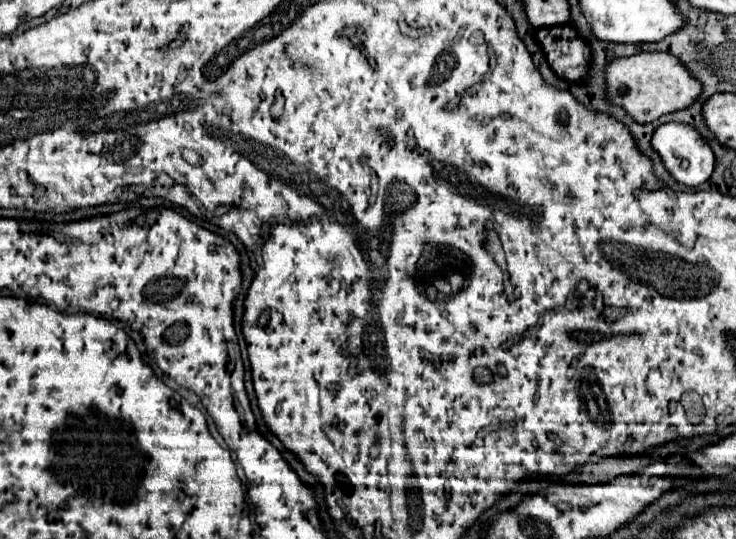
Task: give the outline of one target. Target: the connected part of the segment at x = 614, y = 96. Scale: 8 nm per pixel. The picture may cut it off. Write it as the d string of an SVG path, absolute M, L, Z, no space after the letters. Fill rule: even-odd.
M643 52L627 58L617 58L605 66L605 100L623 108L639 124L647 124L663 114L683 110L693 104L697 96L699 82L691 80L683 64L665 52Z

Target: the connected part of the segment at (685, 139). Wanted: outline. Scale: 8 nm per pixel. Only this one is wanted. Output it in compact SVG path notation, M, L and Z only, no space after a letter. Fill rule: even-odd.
M669 122L669 124L661 124L651 138L651 146L653 150L659 154L659 158L663 160L665 170L679 182L685 186L699 186L705 180L709 180L711 172L713 172L713 164L715 164L715 156L709 148L707 142L701 140L701 136L697 134L697 130L693 126L687 124L677 124L677 122Z

